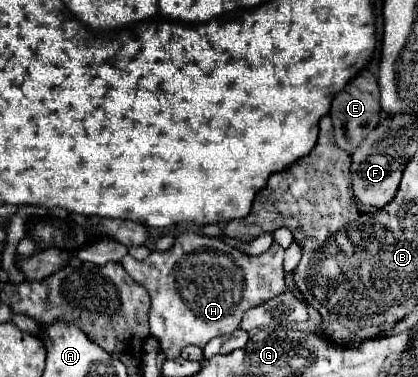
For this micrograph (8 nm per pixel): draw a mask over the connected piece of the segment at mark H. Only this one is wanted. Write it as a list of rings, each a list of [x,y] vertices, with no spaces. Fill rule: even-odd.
[[[186,231],[176,237],[168,251],[152,251],[144,261],[126,255],[122,265],[152,295],[150,333],[160,341],[162,353],[172,359],[186,345],[204,347],[214,337],[236,331],[244,311],[280,295],[286,289],[282,259],[284,249],[278,243],[272,243],[266,253],[252,257],[230,247],[220,237]],[[182,295],[190,295],[190,303]]]

